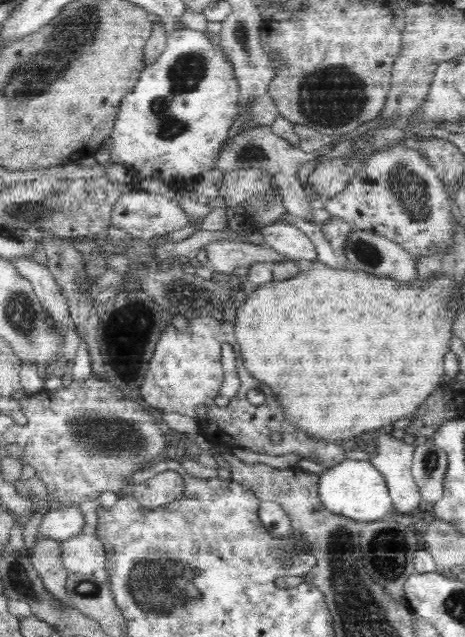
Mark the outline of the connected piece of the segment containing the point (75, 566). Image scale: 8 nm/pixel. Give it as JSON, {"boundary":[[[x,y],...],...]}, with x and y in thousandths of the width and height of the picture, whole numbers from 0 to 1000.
{"boundary":[[[178,834],[131,851],[133,882],[148,900],[194,901],[224,892],[228,865],[202,834]]]}

